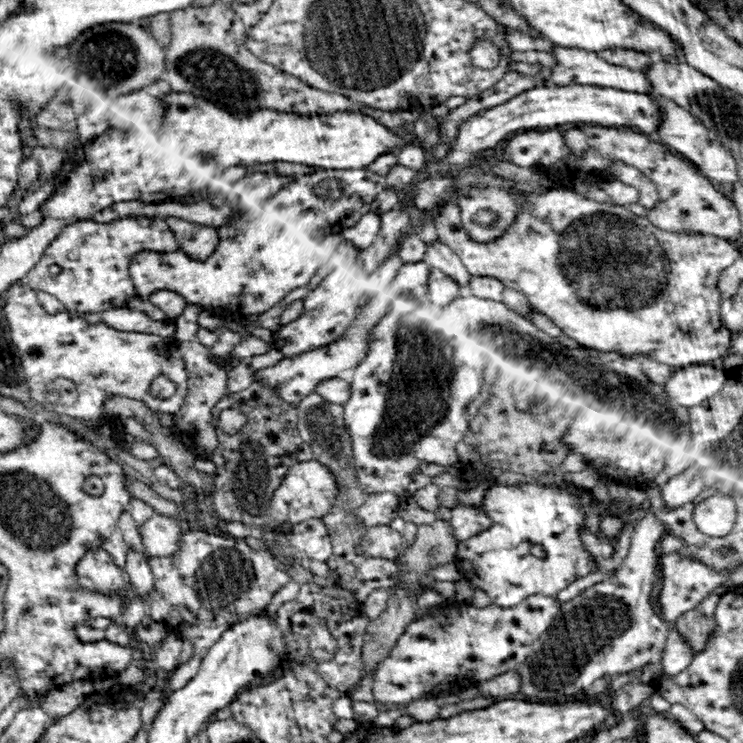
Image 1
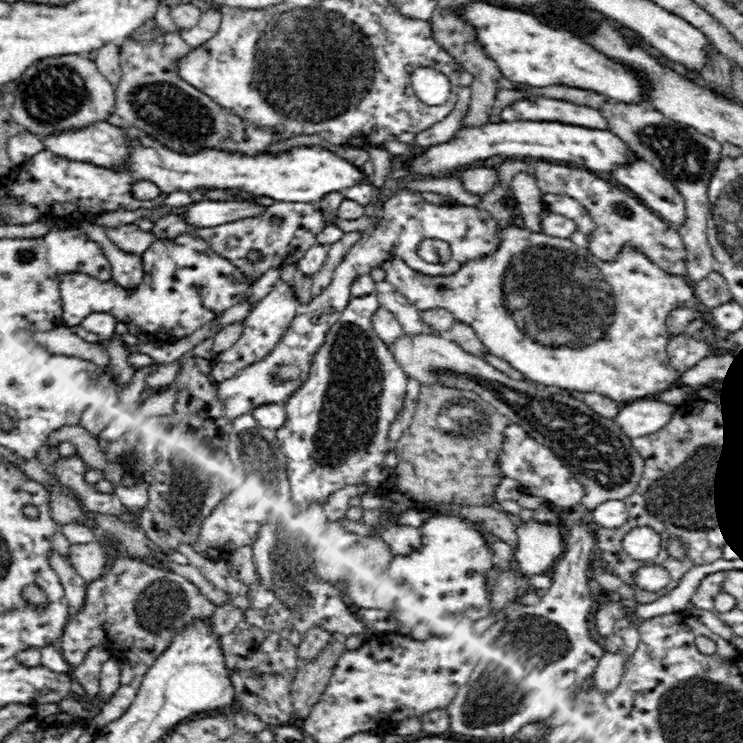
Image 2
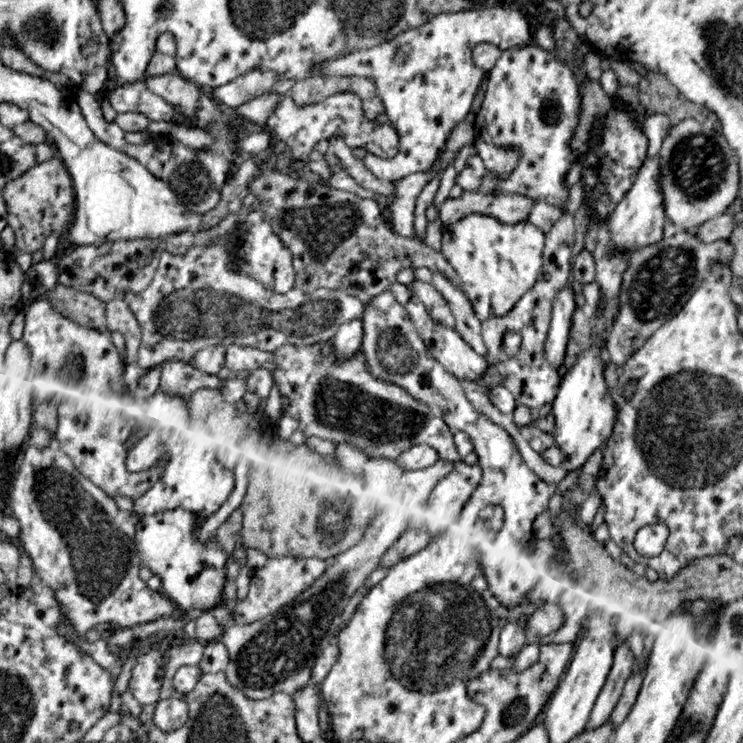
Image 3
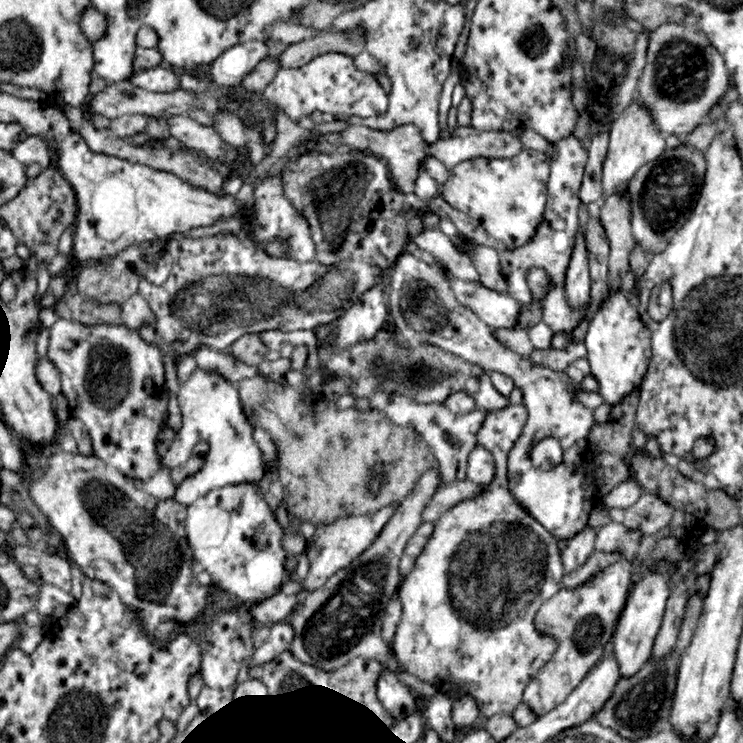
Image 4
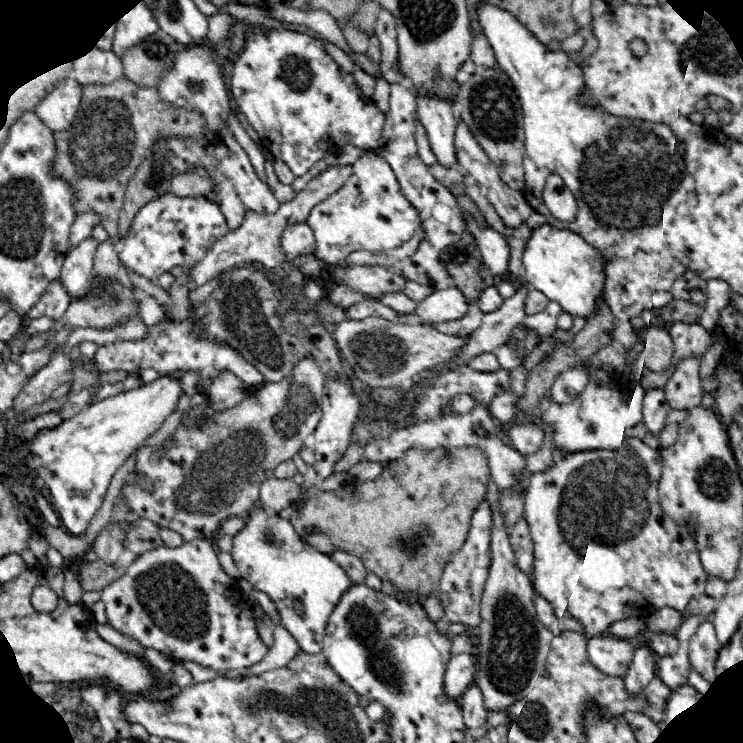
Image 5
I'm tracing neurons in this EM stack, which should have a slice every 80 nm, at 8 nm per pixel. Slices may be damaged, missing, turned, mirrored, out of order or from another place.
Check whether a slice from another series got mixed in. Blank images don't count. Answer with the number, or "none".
none

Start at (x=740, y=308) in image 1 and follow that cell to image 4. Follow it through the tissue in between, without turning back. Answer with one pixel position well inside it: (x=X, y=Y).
(x=439, y=708)

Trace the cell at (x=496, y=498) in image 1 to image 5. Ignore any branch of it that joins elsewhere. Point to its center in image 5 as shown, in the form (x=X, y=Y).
(x=269, y=552)

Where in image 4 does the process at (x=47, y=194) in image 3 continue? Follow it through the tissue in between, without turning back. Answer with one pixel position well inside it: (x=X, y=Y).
(x=43, y=210)

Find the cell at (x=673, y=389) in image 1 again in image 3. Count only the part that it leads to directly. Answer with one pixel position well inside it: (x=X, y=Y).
(x=307, y=701)

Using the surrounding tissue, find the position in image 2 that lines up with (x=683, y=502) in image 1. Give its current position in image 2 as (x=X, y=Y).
(x=611, y=528)

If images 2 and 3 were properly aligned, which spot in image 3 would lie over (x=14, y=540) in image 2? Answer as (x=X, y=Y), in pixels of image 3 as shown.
(x=281, y=47)

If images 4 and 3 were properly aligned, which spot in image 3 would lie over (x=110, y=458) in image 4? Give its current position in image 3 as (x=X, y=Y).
(x=74, y=455)

